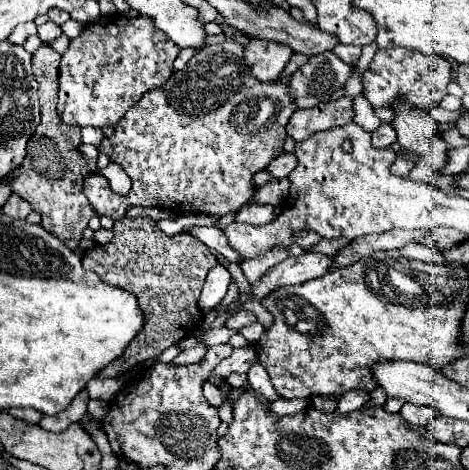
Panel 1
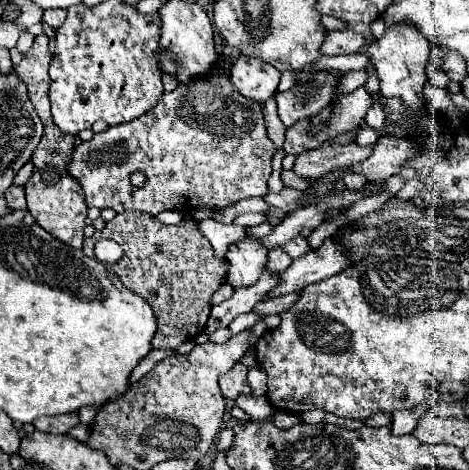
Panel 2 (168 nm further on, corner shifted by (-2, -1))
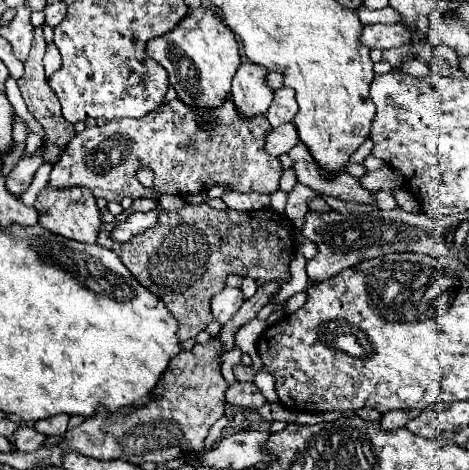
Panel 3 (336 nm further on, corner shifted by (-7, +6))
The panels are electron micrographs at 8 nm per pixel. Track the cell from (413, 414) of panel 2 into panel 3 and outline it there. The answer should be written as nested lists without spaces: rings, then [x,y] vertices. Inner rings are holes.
[[[390,410],[386,414],[380,416],[380,424],[384,430],[396,430],[406,426],[406,422],[412,418],[410,412],[402,412],[402,410]]]

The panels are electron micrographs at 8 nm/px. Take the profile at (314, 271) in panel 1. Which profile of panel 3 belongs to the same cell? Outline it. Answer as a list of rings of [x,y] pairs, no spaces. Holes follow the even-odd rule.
[[[224,288],[220,294],[216,294],[212,298],[212,316],[216,322],[226,324],[234,312],[238,312],[240,304],[244,302],[244,298],[240,296],[238,288]]]

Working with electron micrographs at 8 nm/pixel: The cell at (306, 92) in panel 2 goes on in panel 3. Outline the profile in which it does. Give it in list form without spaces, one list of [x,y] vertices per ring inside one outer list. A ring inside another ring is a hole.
[[[278,88],[266,112],[266,120],[270,122],[272,128],[278,128],[280,124],[292,122],[292,116],[296,116],[296,112],[298,112],[298,104],[294,100],[292,88]]]

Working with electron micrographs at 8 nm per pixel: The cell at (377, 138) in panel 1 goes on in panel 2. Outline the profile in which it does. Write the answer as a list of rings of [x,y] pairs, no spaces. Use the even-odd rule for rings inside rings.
[[[349,143],[349,145],[323,145],[319,149],[307,151],[303,155],[299,155],[295,159],[293,171],[299,177],[305,179],[313,179],[313,177],[321,177],[325,173],[331,173],[335,169],[341,167],[351,167],[355,163],[361,163],[365,159],[369,159],[373,153],[373,147],[361,147],[357,143]]]

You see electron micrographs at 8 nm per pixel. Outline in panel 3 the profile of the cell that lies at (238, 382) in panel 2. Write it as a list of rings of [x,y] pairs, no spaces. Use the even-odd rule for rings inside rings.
[[[234,382],[232,386],[228,386],[226,390],[226,402],[236,406],[236,408],[244,408],[244,410],[256,410],[262,404],[266,404],[266,398],[262,396],[262,392],[256,388],[256,384],[248,382]]]

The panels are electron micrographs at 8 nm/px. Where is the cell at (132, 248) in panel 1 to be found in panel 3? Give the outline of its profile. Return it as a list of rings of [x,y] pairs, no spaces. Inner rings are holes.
[[[150,198],[134,200],[134,204],[124,210],[116,222],[102,224],[98,234],[98,244],[116,252],[122,264],[134,274],[134,278],[158,294],[174,318],[180,322],[178,338],[188,340],[196,338],[210,322],[210,300],[214,294],[224,290],[228,274],[248,274],[258,282],[288,282],[290,280],[290,262],[294,256],[296,232],[294,224],[270,208],[238,212],[238,210],[214,210],[208,204],[184,204],[178,210],[160,212],[158,224],[130,238],[128,242],[114,242],[110,232],[118,222],[128,218],[134,212],[156,210],[156,202]],[[164,282],[182,282],[180,286],[164,288],[156,284]]]

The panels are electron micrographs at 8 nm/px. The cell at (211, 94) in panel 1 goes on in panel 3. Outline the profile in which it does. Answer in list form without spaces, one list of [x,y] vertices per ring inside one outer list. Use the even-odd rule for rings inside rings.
[[[172,100],[168,104],[162,104],[158,110],[150,112],[148,116],[142,116],[138,120],[134,118],[116,118],[116,120],[110,120],[106,126],[92,126],[92,128],[86,128],[84,132],[78,132],[66,146],[64,146],[64,152],[60,156],[60,160],[54,164],[52,168],[52,174],[50,174],[50,180],[48,180],[48,188],[72,188],[72,186],[82,186],[82,188],[88,188],[92,190],[92,194],[96,198],[104,198],[104,200],[114,200],[114,202],[122,202],[122,198],[130,196],[130,198],[152,198],[152,200],[158,200],[156,194],[150,194],[148,188],[144,188],[140,182],[136,182],[136,172],[140,168],[150,168],[154,172],[154,186],[156,186],[156,192],[168,192],[168,194],[176,194],[176,196],[184,196],[184,194],[190,194],[190,192],[206,192],[206,188],[212,188],[212,184],[230,184],[234,190],[238,192],[262,192],[262,194],[272,194],[278,190],[278,180],[282,176],[282,166],[278,162],[278,158],[274,156],[268,156],[264,152],[264,132],[268,132],[270,124],[264,120],[264,116],[256,116],[256,120],[240,120],[240,116],[236,116],[236,110],[232,108],[232,100],[228,100],[228,104],[224,104],[224,108],[216,108],[216,112],[192,112],[192,108],[188,108],[186,104],[180,104],[180,100]]]

